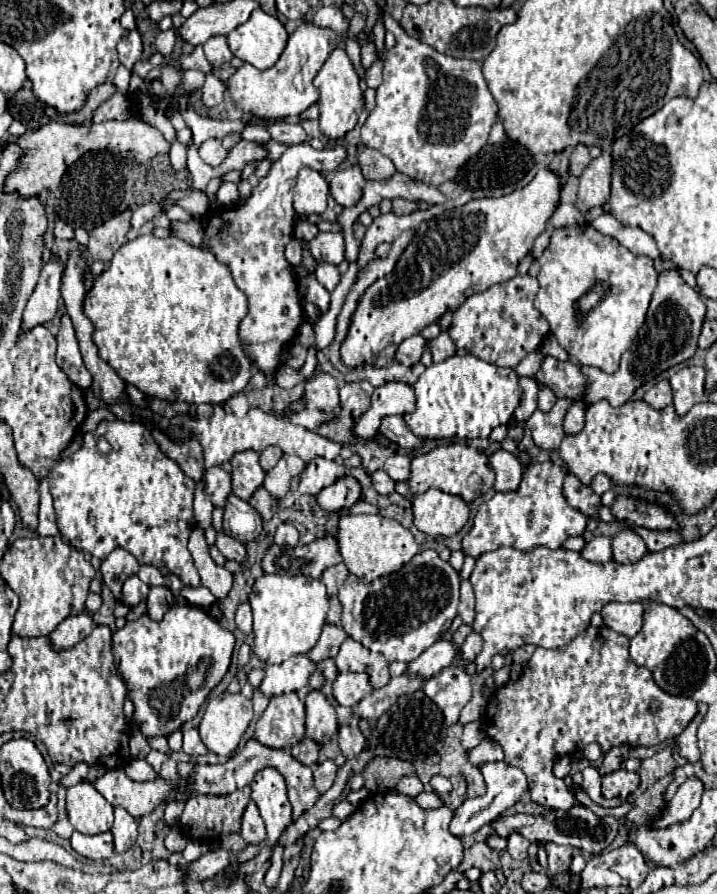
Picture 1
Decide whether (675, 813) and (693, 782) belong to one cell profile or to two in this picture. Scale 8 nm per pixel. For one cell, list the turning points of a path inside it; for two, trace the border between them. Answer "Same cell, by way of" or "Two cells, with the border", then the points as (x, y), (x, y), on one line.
Same cell, by way of (681, 812)

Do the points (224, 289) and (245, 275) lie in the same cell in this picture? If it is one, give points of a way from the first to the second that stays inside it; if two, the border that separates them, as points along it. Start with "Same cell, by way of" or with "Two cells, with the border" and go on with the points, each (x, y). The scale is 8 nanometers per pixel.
Two cells, with the border (202, 247), (211, 251), (220, 263), (230, 268), (235, 284), (246, 294), (248, 312), (238, 327), (238, 333), (244, 353), (248, 355), (253, 364)

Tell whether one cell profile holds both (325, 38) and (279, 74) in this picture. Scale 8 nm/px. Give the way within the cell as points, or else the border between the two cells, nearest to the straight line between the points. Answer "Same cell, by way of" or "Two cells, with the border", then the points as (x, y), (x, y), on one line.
Same cell, by way of (293, 48), (286, 75)

